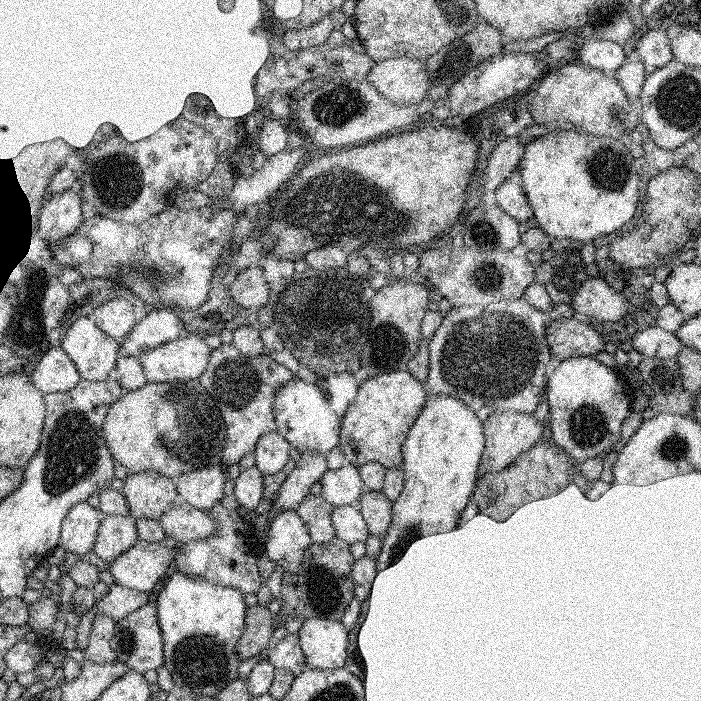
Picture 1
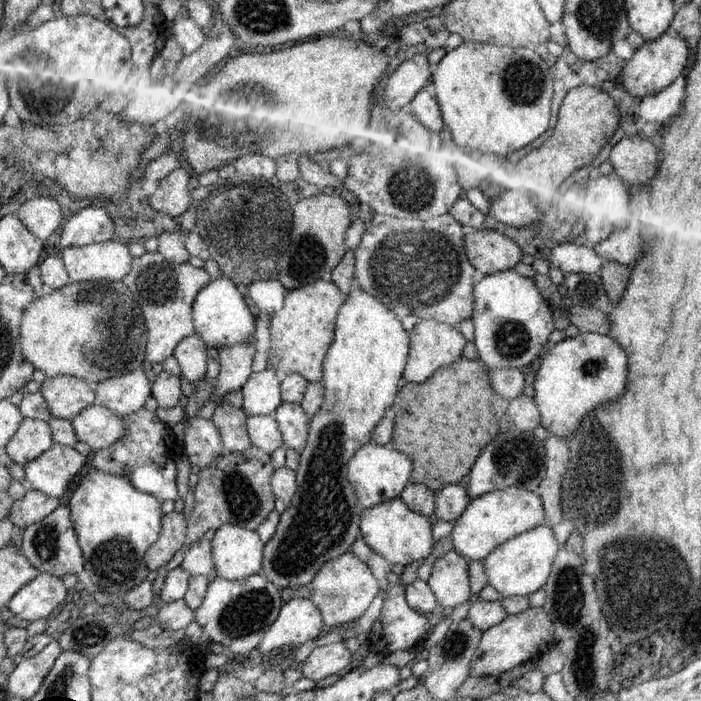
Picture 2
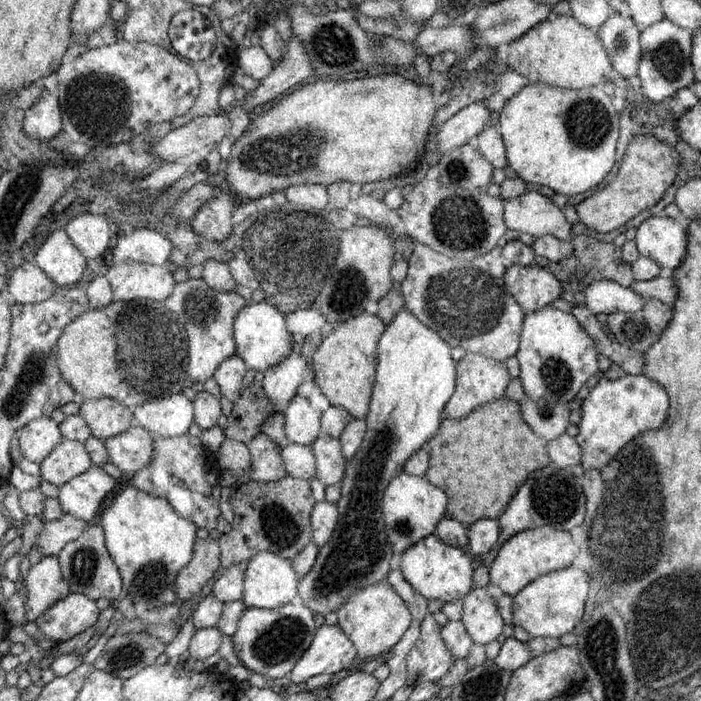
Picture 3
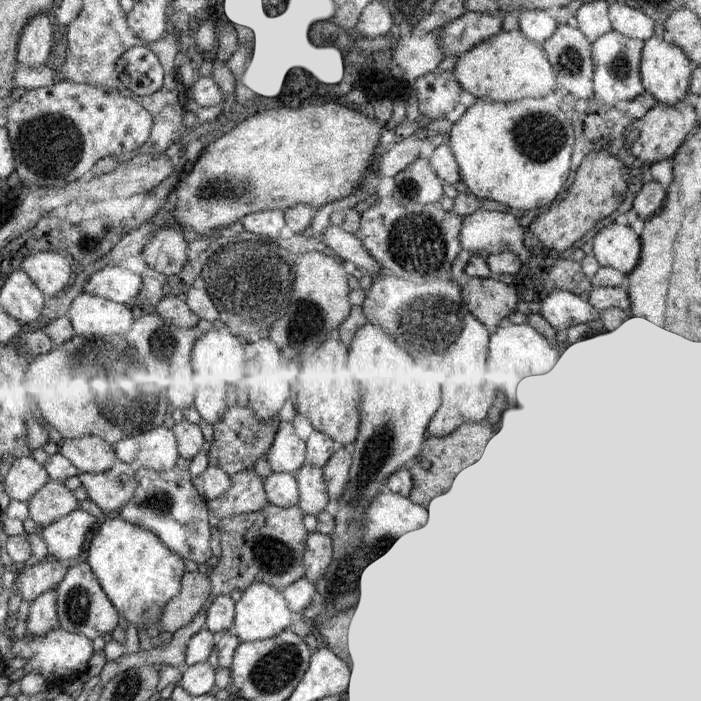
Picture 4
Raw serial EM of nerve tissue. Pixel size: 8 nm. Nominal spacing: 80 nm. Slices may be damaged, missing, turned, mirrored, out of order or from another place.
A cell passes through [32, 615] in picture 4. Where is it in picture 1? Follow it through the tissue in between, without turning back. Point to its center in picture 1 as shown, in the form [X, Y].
[94, 680]

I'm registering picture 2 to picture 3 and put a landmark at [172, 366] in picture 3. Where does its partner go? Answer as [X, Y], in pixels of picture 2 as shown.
[130, 342]

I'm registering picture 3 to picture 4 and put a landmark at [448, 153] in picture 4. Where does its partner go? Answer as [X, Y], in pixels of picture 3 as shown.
[495, 134]

